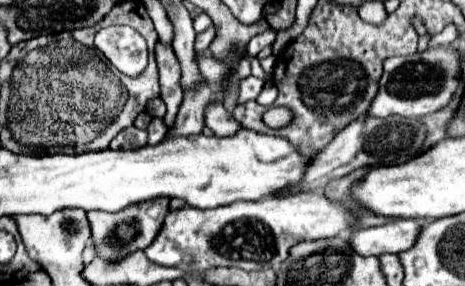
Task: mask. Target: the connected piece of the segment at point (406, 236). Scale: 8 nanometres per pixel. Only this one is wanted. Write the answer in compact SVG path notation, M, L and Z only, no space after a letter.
M398 219L382 227L354 231L346 241L354 249L354 253L362 257L380 257L384 253L400 253L410 249L410 245L414 245L414 237L418 237L418 229L420 225L416 221Z

